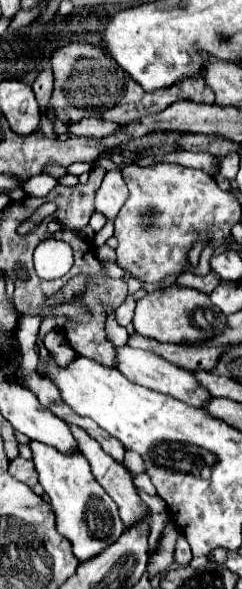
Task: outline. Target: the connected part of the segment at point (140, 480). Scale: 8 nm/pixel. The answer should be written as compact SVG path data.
M138 473L138 475L134 475L134 485L136 485L138 489L144 489L148 495L156 495L156 489L152 487L152 481L148 479L146 473Z

